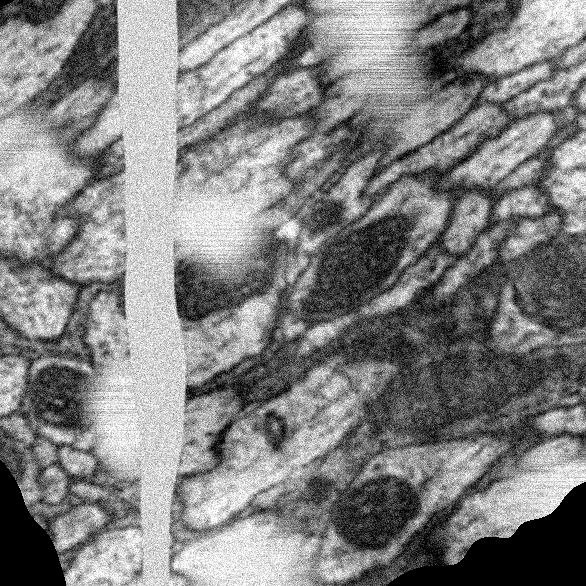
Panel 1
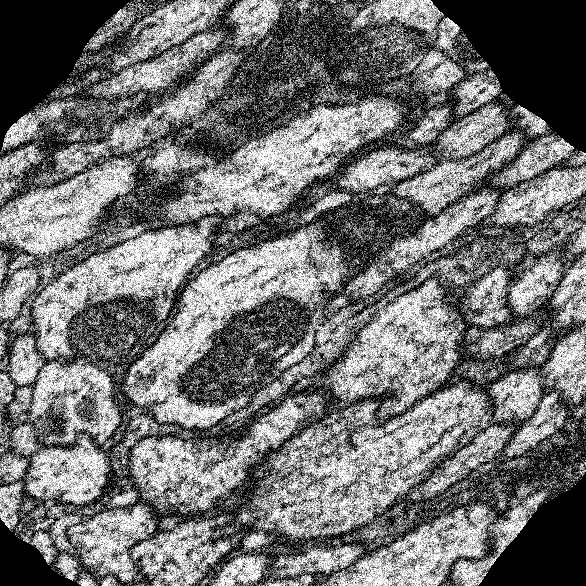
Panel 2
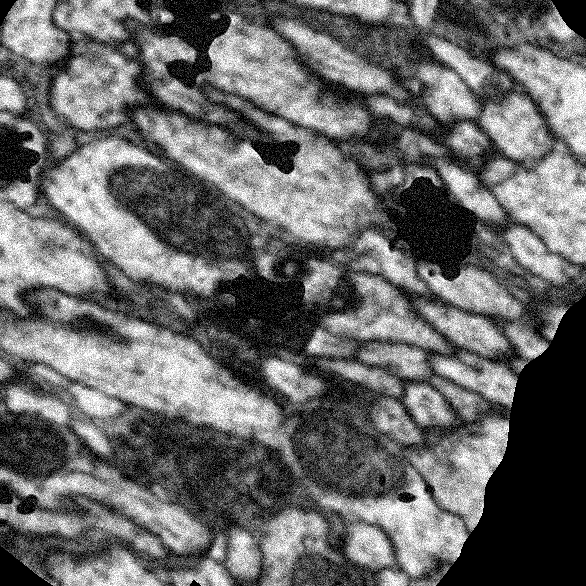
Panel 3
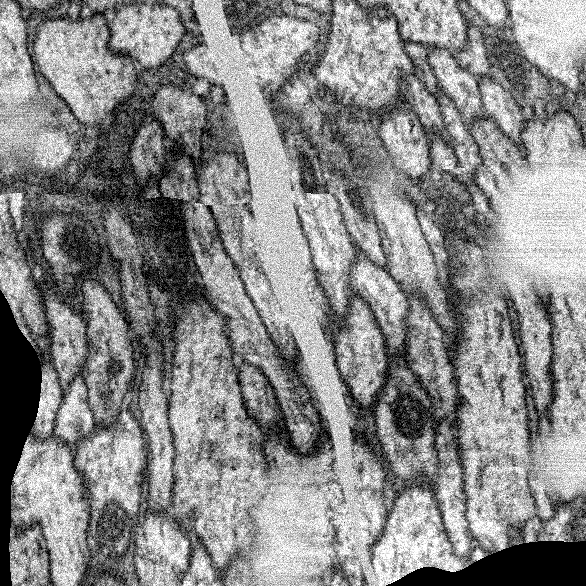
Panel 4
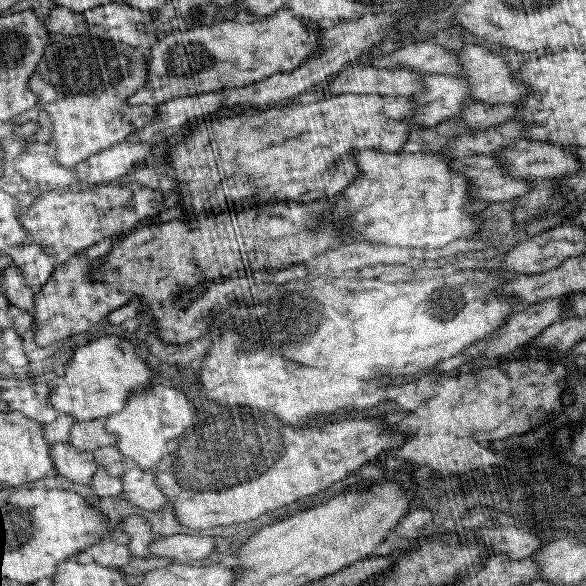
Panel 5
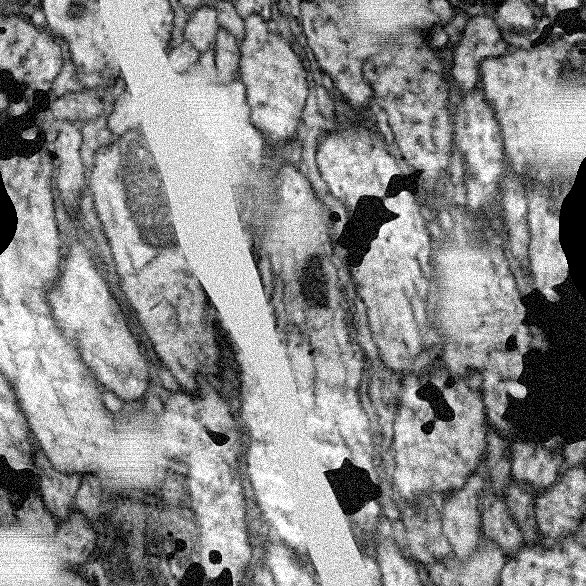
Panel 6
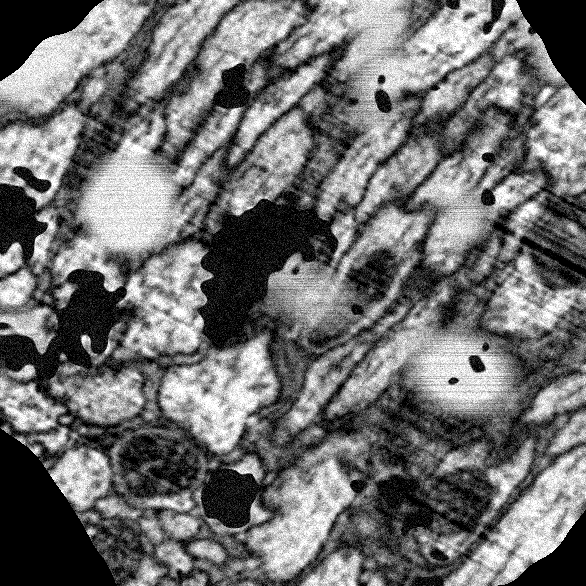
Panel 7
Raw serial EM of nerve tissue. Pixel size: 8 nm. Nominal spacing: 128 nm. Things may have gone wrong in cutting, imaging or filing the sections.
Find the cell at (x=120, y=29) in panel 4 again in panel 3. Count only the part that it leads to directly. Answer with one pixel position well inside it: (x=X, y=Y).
(x=12, y=253)

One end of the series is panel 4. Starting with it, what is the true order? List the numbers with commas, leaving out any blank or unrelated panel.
4, 7, 1, 3, 2, 5, 6

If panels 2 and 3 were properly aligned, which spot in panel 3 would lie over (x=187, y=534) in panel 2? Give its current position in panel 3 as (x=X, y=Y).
(x=120, y=40)

